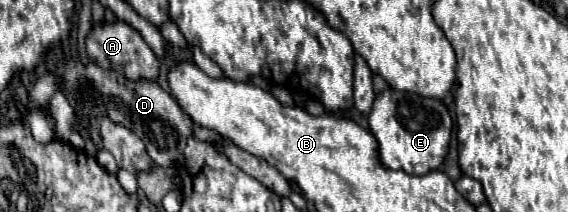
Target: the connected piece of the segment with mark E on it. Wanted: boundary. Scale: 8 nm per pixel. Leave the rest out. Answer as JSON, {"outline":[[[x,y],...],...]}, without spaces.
{"outline":[[[393,88],[383,90],[375,98],[369,114],[369,126],[379,142],[381,164],[391,170],[403,170],[417,176],[437,170],[443,164],[453,130],[451,114],[441,100]]]}

